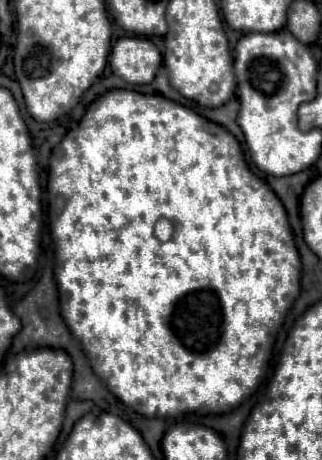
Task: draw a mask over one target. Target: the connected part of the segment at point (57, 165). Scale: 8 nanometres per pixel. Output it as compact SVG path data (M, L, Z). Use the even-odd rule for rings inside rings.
M110 90L102 94L96 102L90 104L78 128L70 130L52 150L48 178L48 218L52 240L56 244L54 276L58 282L62 318L74 338L78 338L84 346L86 356L92 360L92 370L106 382L114 396L146 418L172 418L186 412L224 414L242 402L244 396L252 394L264 374L274 336L286 312L300 294L300 256L282 202L276 200L274 190L265 181L250 172L240 142L224 126L214 126L194 110L158 94L148 96L134 90ZM158 218L168 218L174 224L174 234L168 242L160 242L154 236L154 224Z

